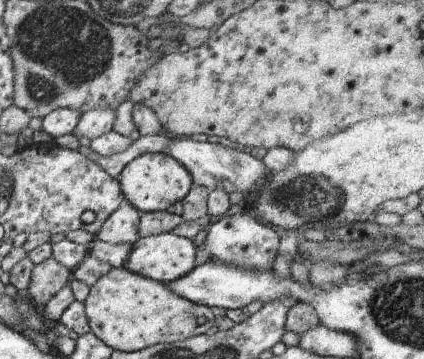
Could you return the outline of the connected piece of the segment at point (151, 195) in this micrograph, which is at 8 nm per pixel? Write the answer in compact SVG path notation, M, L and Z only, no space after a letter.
M166 153L143 154L135 158L120 173L119 183L123 196L140 214L166 211L168 206L182 200L194 185L186 167Z

